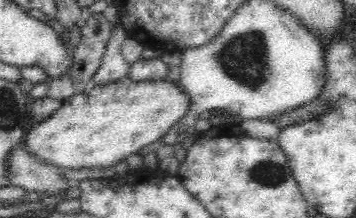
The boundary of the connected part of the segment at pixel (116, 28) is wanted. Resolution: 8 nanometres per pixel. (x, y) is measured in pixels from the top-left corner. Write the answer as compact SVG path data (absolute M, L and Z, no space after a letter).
M119 21L114 23L100 66L92 76L94 85L102 86L126 77L130 64L122 56L122 46L127 38L128 35L122 23Z

